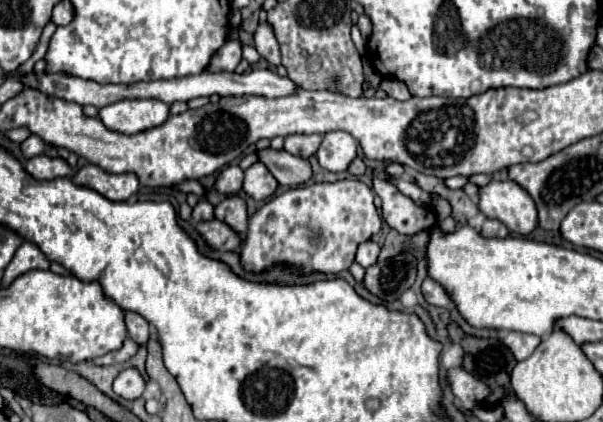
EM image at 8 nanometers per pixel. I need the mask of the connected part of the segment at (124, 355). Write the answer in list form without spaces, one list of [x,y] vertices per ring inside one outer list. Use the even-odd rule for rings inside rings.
[[[128,337],[128,339],[124,341],[124,345],[122,345],[118,351],[112,351],[112,353],[108,353],[108,355],[96,357],[96,359],[92,359],[92,363],[96,363],[96,365],[114,365],[114,363],[124,363],[124,361],[128,361],[136,351],[138,351],[138,345]]]

